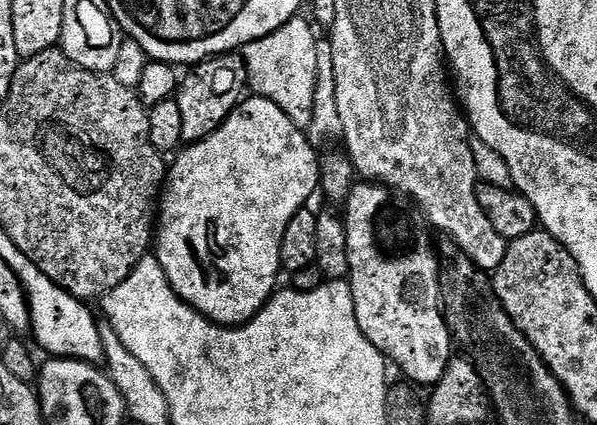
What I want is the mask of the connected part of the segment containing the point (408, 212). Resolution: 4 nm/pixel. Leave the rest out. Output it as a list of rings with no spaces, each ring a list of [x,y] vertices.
[[[372,182],[358,183],[344,208],[349,255],[347,279],[355,298],[359,330],[392,367],[394,364],[406,376],[402,376],[406,381],[414,385],[438,384],[449,361],[454,359],[455,345],[439,303],[439,256],[424,215],[409,197]]]

